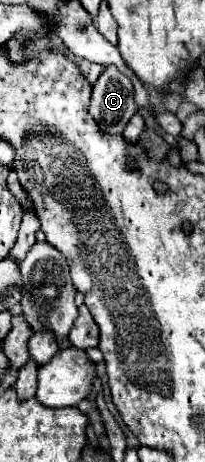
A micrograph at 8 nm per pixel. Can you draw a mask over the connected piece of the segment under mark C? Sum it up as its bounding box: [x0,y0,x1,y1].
[90,67,138,135]

